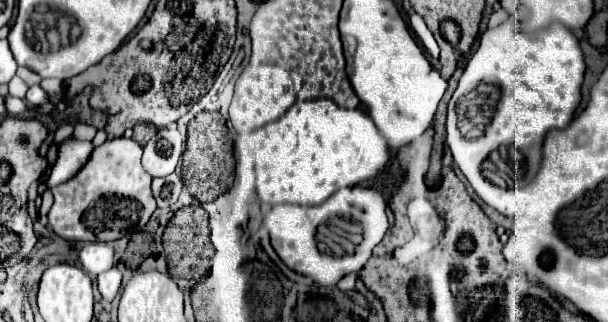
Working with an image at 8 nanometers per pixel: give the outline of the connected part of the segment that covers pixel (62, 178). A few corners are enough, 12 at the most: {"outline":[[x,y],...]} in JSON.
{"outline":[[92,140],[58,146],[48,186],[70,180],[88,162]]}

